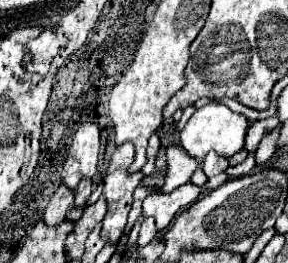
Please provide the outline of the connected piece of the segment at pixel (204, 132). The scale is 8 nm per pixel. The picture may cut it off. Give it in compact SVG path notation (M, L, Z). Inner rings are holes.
M223 103L205 105L205 107L199 107L199 109L191 115L191 119L187 121L187 125L183 127L183 131L181 131L181 145L183 145L183 149L185 149L191 157L195 157L195 159L199 159L199 161L203 161L205 155L207 155L211 149L217 151L219 155L231 157L231 155L235 155L237 151L243 149L247 127L249 127L247 119L245 119L243 115L233 113L227 105L223 105Z

